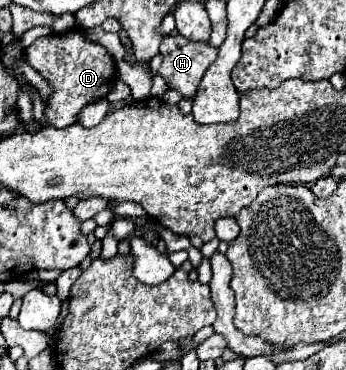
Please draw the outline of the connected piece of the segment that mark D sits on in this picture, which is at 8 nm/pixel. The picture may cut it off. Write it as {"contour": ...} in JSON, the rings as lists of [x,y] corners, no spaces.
{"contour":[[[70,30],[66,34],[52,34],[46,38],[38,38],[34,44],[26,48],[28,64],[38,70],[54,88],[46,104],[48,122],[42,126],[64,128],[76,122],[76,114],[86,106],[100,98],[104,98],[112,86],[116,84],[116,66],[114,58],[100,44],[94,44],[86,38],[84,30]]]}

